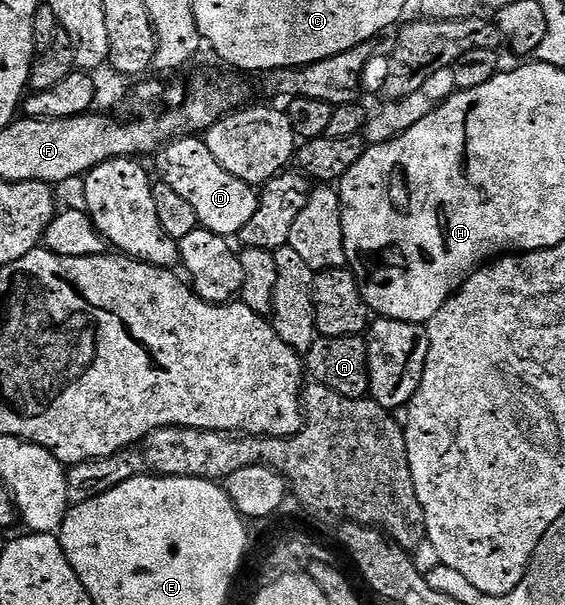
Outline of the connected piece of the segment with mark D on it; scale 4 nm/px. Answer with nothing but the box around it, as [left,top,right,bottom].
[156,137,259,236]

